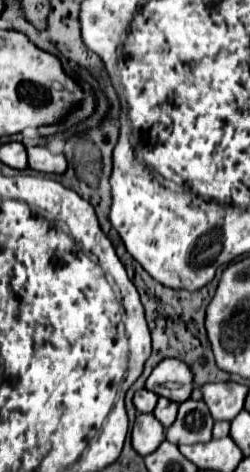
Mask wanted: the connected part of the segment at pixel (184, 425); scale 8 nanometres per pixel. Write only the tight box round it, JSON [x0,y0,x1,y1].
[166,400,212,444]

